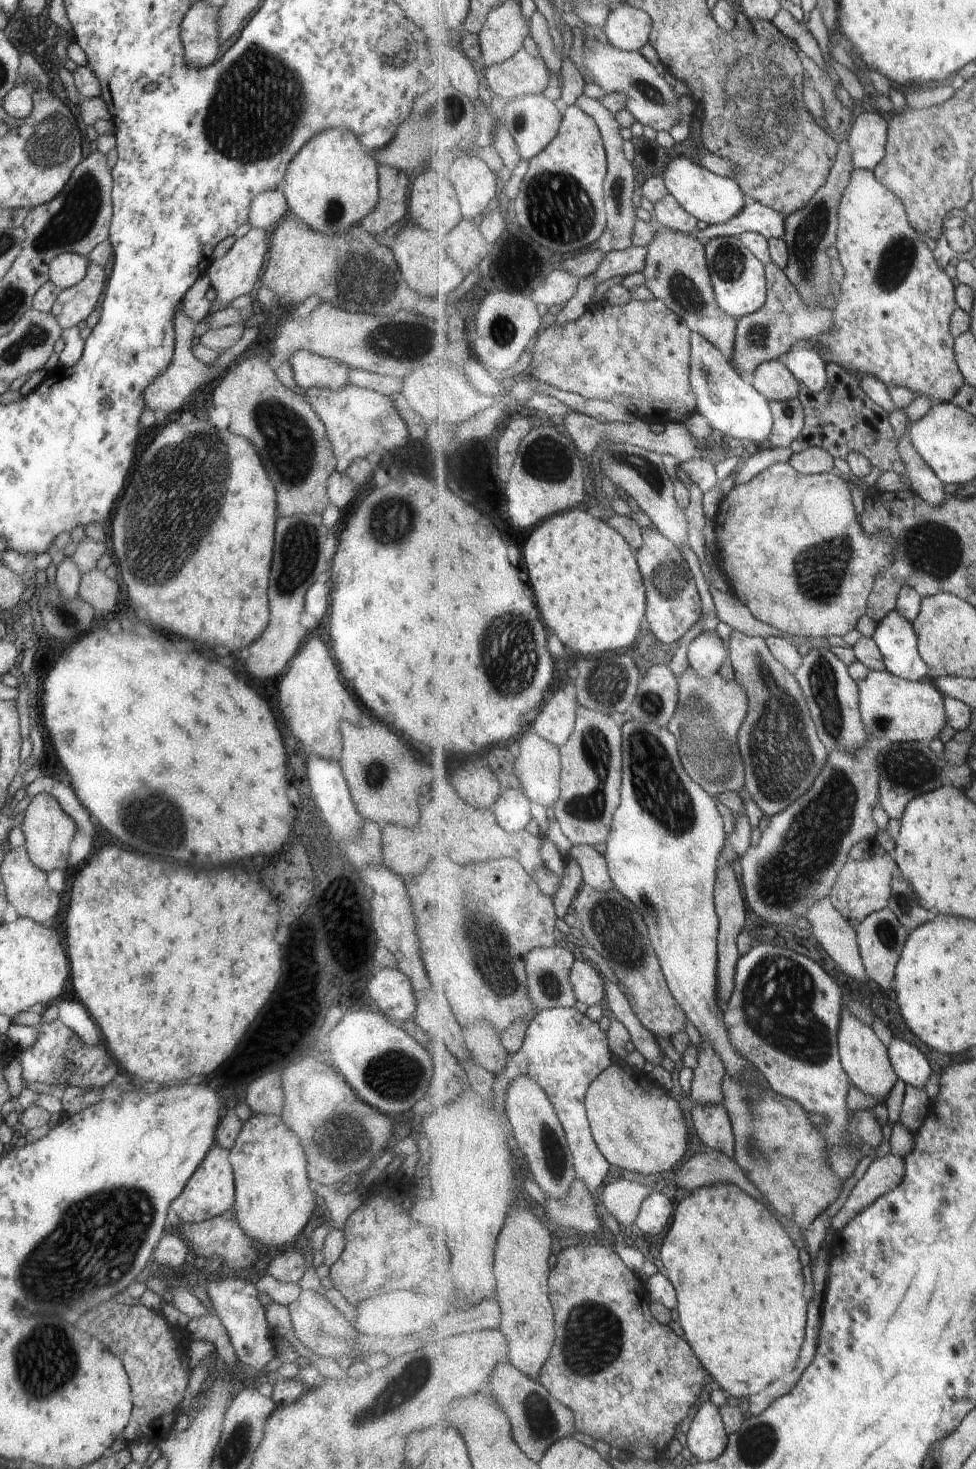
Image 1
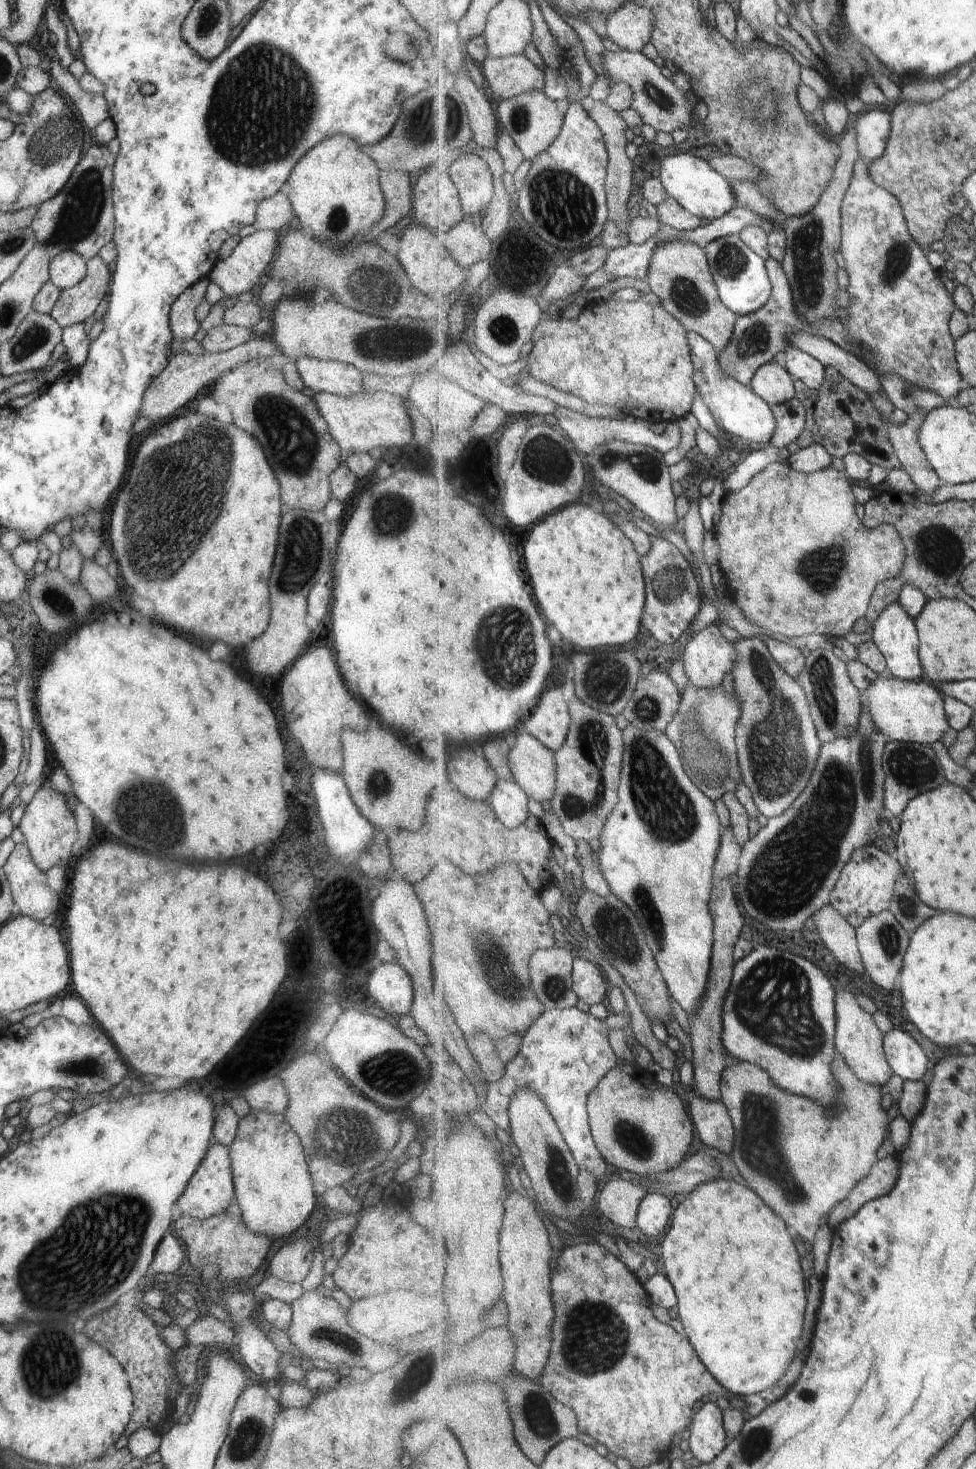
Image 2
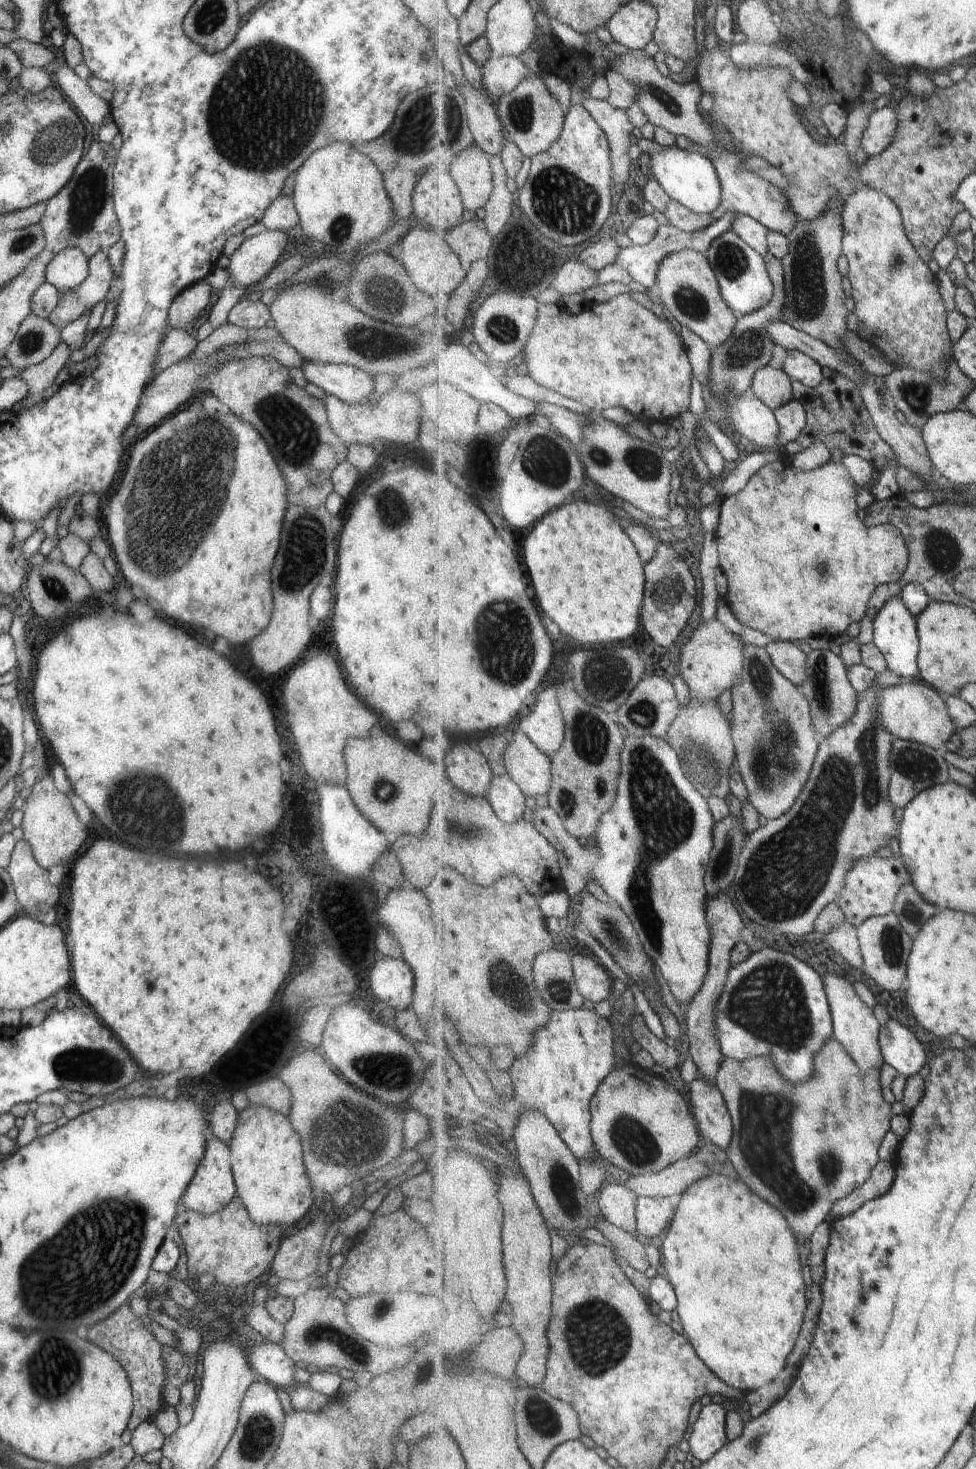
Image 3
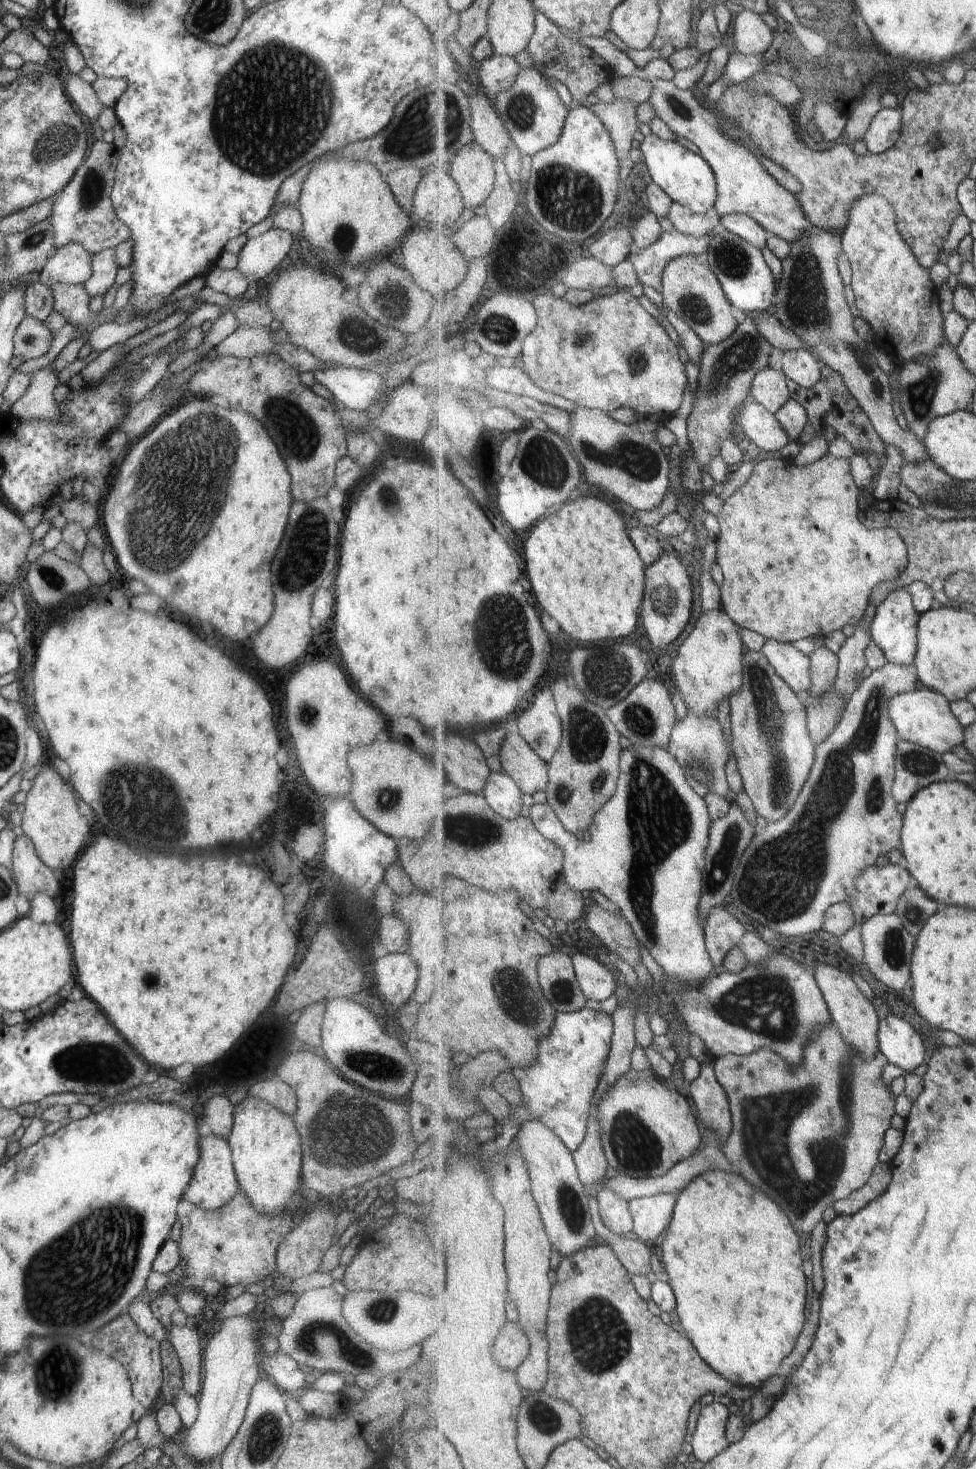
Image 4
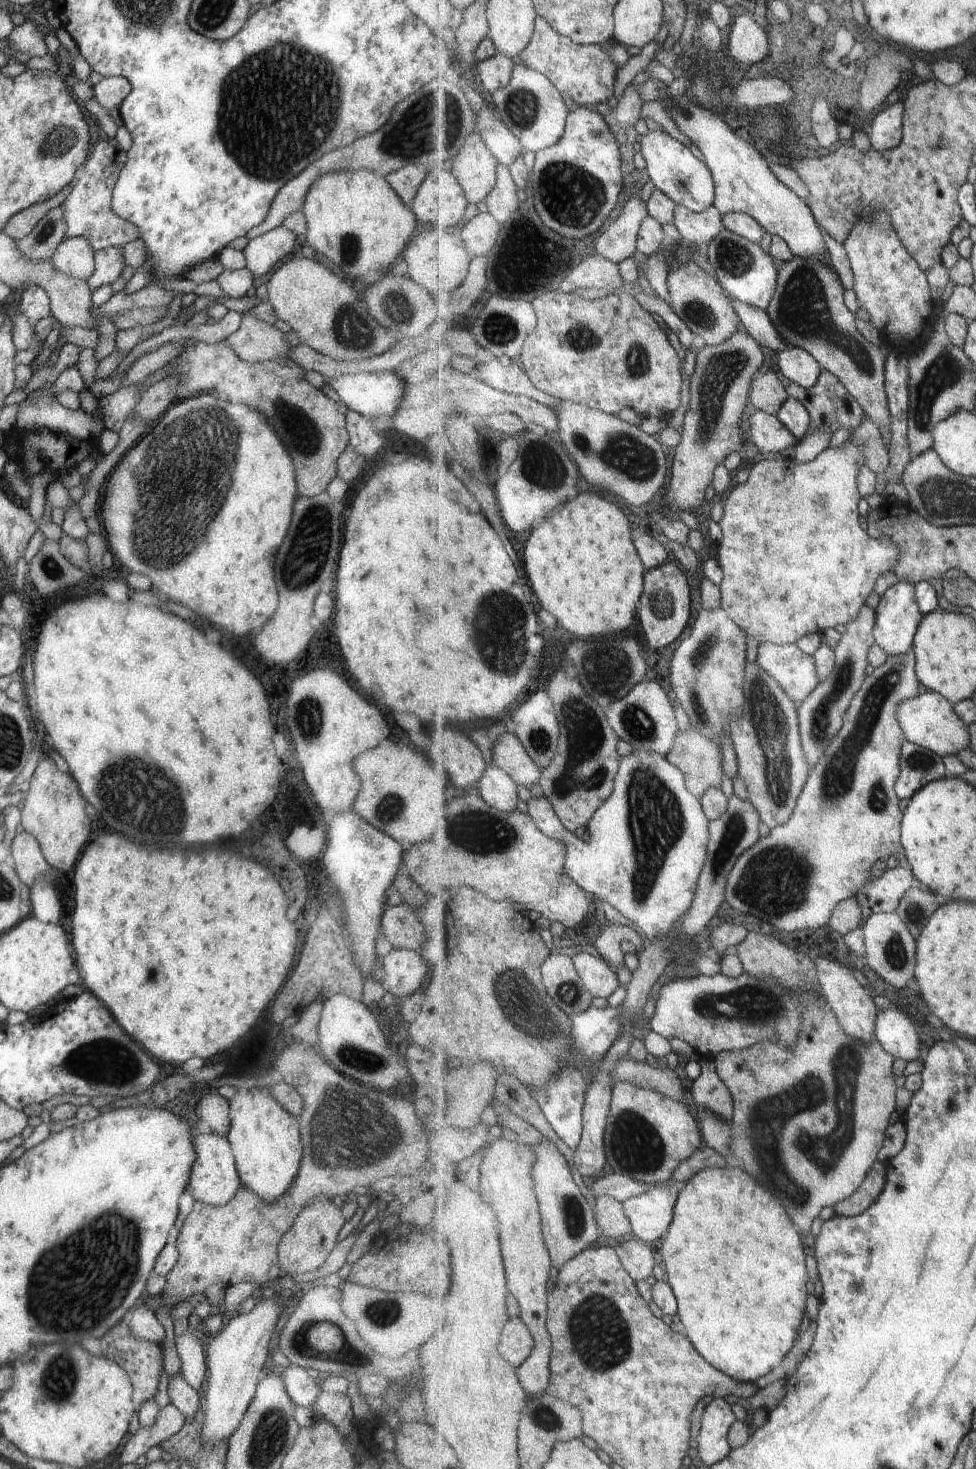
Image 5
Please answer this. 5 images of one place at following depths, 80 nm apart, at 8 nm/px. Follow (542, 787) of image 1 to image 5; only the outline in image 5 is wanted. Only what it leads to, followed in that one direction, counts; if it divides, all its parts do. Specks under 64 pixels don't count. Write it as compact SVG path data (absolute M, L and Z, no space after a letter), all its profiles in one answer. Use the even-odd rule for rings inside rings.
M513 732L496 738L492 746L495 766L504 770L520 785L529 788L540 784L543 769L532 759L521 739Z

